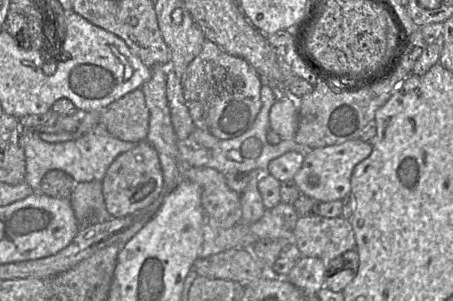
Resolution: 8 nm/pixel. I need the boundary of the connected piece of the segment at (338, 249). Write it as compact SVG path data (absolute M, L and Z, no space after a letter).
M318 214L299 217L293 234L302 257L316 257L325 263L356 248L353 227L342 216L326 218Z

